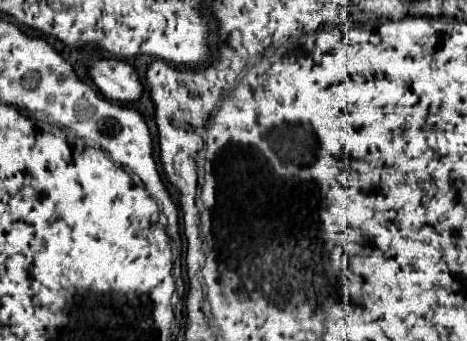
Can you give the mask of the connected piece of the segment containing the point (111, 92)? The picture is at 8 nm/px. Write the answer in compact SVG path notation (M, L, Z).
M91 59L87 67L95 85L107 99L135 103L143 97L143 83L129 63L119 59Z

